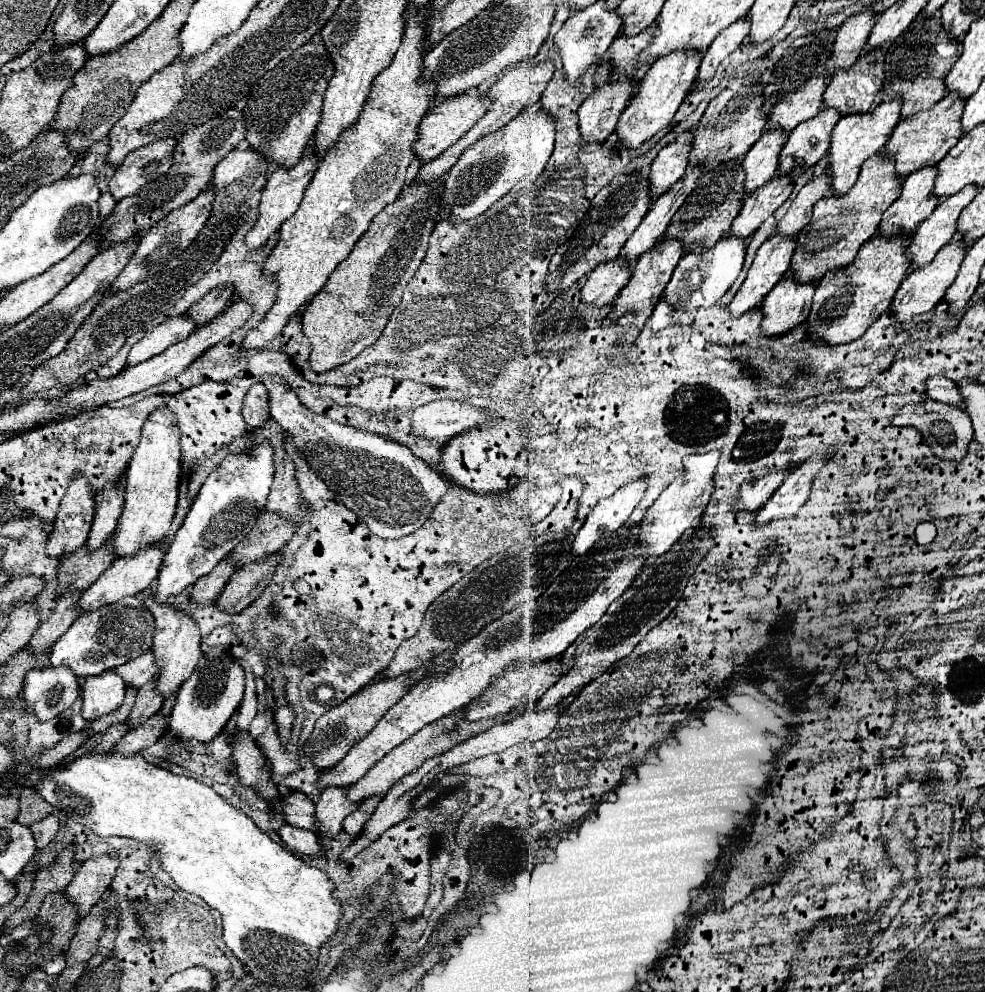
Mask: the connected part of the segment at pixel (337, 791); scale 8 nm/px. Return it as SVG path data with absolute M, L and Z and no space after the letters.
M328 788L320 794L314 814L320 840L334 840L342 832L344 818L358 808L358 804L346 800L346 790L348 788Z

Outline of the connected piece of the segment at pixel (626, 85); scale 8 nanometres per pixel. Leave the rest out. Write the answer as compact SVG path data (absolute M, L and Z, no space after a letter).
M606 66L596 70L596 86L594 94L578 108L578 130L582 140L590 144L600 144L614 132L618 116L636 94L632 78L608 84Z

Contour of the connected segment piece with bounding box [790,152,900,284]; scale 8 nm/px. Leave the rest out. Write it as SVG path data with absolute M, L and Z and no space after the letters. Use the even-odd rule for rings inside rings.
M882 152L868 158L858 174L856 184L844 196L834 198L828 194L814 204L810 224L796 238L796 250L790 262L792 278L798 284L818 284L820 278L824 278L824 274L830 270L848 266L856 258L860 246L872 238L884 210L898 198L898 194L900 180L894 174L894 164L886 160Z

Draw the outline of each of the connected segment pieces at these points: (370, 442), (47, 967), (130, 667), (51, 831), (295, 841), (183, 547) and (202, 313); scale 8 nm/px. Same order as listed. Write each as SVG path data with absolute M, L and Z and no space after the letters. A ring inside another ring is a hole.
M264 376L264 384L254 384L244 398L244 420L250 428L264 426L270 416L292 438L294 448L308 466L328 484L340 500L358 514L372 534L380 538L402 538L416 532L430 516L434 506L452 490L452 486L410 450L384 436L362 432L312 414L282 378ZM270 392L270 410L268 410Z
M60 954L60 956L56 956L54 960L46 962L46 964L42 966L42 970L44 970L46 974L50 974L50 976L56 976L56 974L60 974L60 972L64 970L64 956Z
M144 654L134 658L132 662L126 662L122 666L114 668L116 674L120 674L120 678L124 680L124 684L128 688L140 688L146 682L150 682L156 676L156 666L154 666L154 658L152 654Z
M50 814L50 816L46 816L44 820L34 822L34 824L30 826L30 830L32 830L32 834L34 834L36 848L42 850L42 848L46 848L46 846L52 842L52 838L56 836L56 832L58 832L58 818Z
M284 824L282 828L278 828L276 832L280 836L280 840L294 852L300 852L300 854L312 854L316 856L320 852L320 842L318 842L318 836L312 832L312 830L300 830L296 826L290 826L290 824Z
M268 444L256 446L252 454L232 454L206 478L164 554L158 584L154 588L156 602L166 604L172 596L188 590L200 576L212 572L212 568L244 538L244 534L252 530L272 486L272 454L274 450Z
M230 288L212 290L202 300L198 300L194 306L190 306L186 314L192 314L192 318L196 318L196 326L204 326L204 322L212 322L212 318L216 318L216 314L220 314L220 310L228 306L230 294L232 294Z

